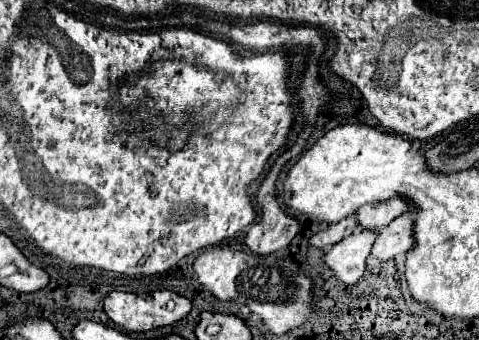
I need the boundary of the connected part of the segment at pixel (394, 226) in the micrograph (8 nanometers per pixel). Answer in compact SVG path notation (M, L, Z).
M405 212L377 234L371 256L385 262L385 260L395 258L401 252L411 250L413 246L415 246L413 216L411 216L411 212Z

